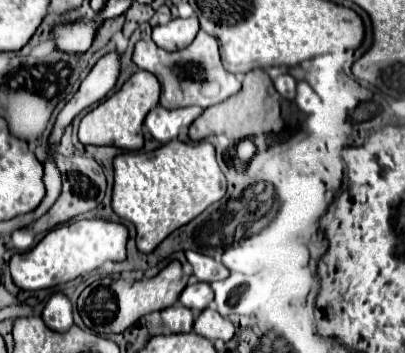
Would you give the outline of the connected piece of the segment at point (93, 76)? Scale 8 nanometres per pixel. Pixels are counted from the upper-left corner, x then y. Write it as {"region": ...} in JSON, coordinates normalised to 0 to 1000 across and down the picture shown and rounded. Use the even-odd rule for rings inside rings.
{"region":[[[277,144],[242,167],[232,195],[217,207],[217,218],[202,229],[188,269],[163,292],[153,320],[138,337],[138,354],[119,388],[119,411],[138,411],[153,388],[158,360],[212,303],[232,297],[237,286],[252,286],[286,241],[296,212],[296,178],[301,178],[301,144]]]}

